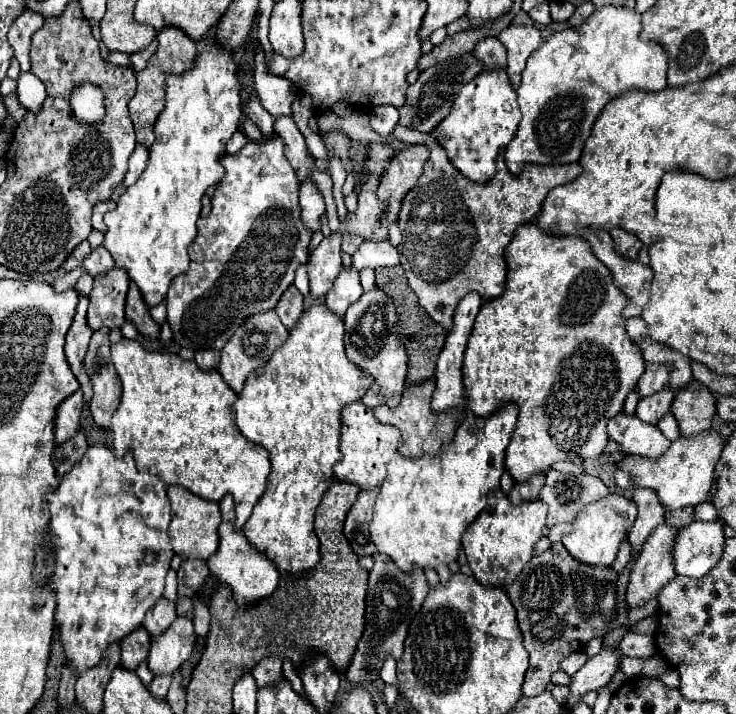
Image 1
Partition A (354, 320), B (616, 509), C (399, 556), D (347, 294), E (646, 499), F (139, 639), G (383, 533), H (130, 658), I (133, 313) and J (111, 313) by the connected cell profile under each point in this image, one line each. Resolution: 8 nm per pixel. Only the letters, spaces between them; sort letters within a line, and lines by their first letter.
A
B
C G
D
E
F H
I
J

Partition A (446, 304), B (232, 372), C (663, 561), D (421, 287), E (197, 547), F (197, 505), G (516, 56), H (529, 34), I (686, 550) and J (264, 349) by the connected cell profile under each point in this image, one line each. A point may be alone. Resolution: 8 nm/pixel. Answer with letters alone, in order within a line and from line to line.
A D
B J
C
E F
G H
I

